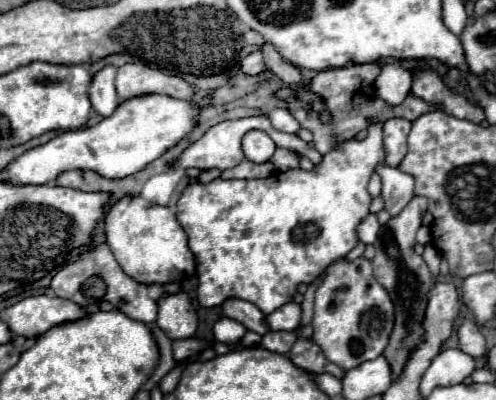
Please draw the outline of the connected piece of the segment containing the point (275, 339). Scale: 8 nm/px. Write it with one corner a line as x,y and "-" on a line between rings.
297,329
295,331
269,331
263,335
261,347
281,353
281,355
287,355
295,341
297,341

